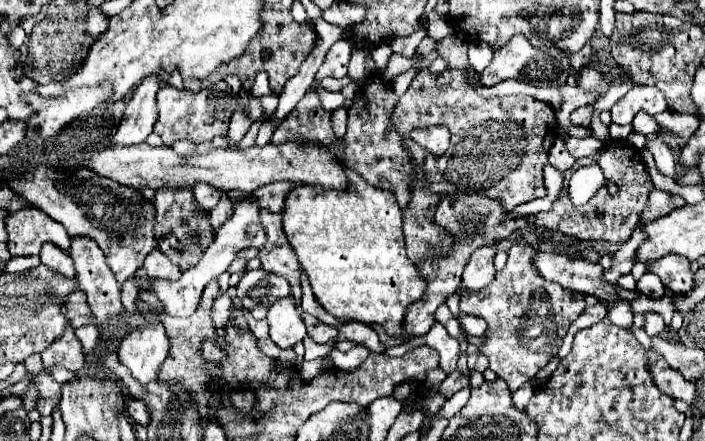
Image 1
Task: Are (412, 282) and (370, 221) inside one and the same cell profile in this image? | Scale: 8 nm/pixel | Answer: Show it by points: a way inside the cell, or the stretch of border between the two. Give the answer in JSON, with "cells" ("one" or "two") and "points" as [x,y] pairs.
{"cells":"one","points":[[390,256]]}

